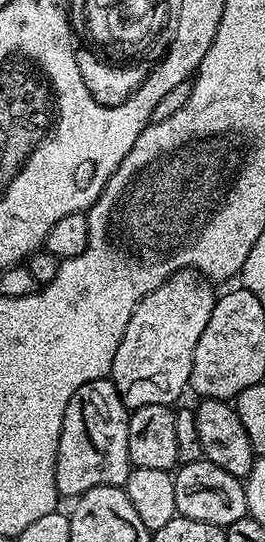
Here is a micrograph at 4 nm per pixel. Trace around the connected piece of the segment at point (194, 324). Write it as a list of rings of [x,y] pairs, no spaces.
[[[194,269],[177,271],[161,287],[149,291],[137,303],[133,315],[129,319],[129,327],[125,327],[125,335],[117,347],[117,355],[113,355],[109,379],[117,387],[121,399],[128,410],[134,411],[150,405],[176,404],[175,400],[184,392],[188,392],[193,371],[193,351],[197,351],[197,339],[201,339],[201,331],[205,331],[205,323],[209,323],[209,315],[213,315],[217,296],[212,282],[202,273]]]

